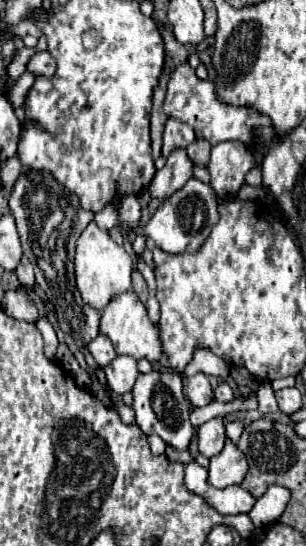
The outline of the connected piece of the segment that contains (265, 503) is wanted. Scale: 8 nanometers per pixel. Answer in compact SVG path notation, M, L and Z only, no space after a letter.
M272 484L272 486L266 490L266 494L262 494L262 496L256 500L256 504L254 504L254 508L250 510L248 516L252 518L252 522L254 522L256 526L272 524L272 522L278 520L280 514L284 512L288 500L290 500L290 490L284 488L284 486Z

